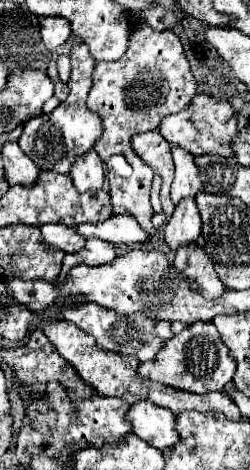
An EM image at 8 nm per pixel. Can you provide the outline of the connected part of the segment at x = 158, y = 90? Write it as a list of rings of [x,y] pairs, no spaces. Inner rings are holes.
[[[138,23],[130,33],[128,51],[112,63],[100,61],[94,69],[94,83],[88,95],[88,109],[98,113],[104,123],[104,133],[96,141],[94,149],[106,163],[110,181],[110,199],[114,215],[132,213],[134,219],[148,233],[156,235],[150,223],[154,209],[150,205],[150,185],[154,171],[132,149],[132,135],[158,129],[160,121],[172,113],[178,113],[190,105],[200,91],[200,83],[190,71],[190,61],[184,55],[184,47],[174,31],[154,33],[150,25]]]

